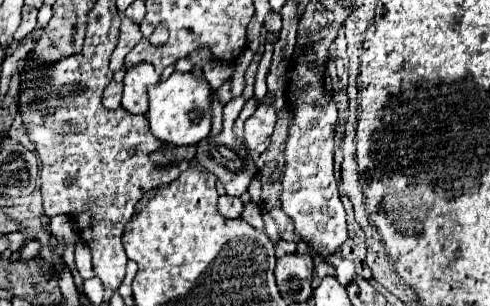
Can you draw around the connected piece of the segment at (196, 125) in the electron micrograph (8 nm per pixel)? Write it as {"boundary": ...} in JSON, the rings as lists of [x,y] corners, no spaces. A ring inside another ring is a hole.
{"boundary":[[[173,71],[173,75],[167,81],[161,81],[149,89],[147,119],[151,123],[153,135],[171,145],[197,145],[211,131],[211,97],[213,89],[205,77]]]}

